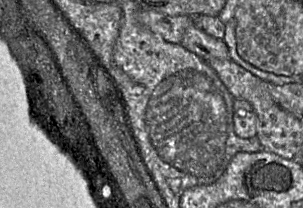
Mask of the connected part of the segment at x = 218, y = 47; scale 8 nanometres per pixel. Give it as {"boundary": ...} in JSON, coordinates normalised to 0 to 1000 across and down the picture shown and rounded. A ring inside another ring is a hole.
{"boundary":[[[640,115],[614,139],[594,212],[670,288],[759,284],[756,236],[739,192],[680,163]]]}

